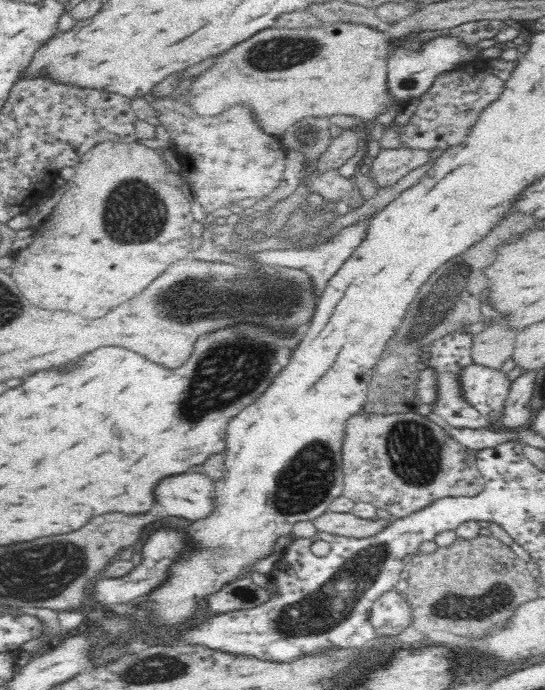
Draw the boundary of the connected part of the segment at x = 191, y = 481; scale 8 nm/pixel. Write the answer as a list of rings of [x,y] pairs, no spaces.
[[[204,474],[170,476],[156,484],[154,498],[170,516],[200,520],[214,508],[214,480]]]

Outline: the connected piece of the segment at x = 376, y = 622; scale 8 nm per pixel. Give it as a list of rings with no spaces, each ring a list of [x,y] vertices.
[[[396,589],[382,594],[369,613],[370,622],[380,636],[396,636],[410,626],[411,608],[404,594]]]

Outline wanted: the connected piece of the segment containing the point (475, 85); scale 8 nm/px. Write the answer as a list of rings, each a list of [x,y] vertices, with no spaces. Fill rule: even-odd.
[[[500,56],[480,58],[440,76],[419,98],[419,104],[408,122],[397,127],[400,148],[448,151],[460,145],[483,110],[500,98],[514,64]]]

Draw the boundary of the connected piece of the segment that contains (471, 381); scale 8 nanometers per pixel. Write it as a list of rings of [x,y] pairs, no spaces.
[[[472,364],[457,372],[462,398],[481,416],[496,420],[504,410],[509,388],[507,377],[500,370]]]

